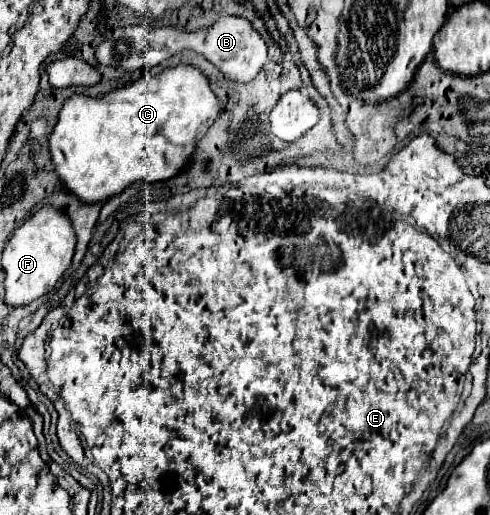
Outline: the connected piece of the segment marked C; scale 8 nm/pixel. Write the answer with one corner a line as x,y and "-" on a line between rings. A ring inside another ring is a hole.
177,65
153,77
145,73
139,81
103,97
69,97
59,113
57,125
49,133
51,161
55,165
55,173
71,193
85,203
103,203
139,179
165,181
175,177
185,167
197,147
197,141
207,133
217,115
219,99
199,69

